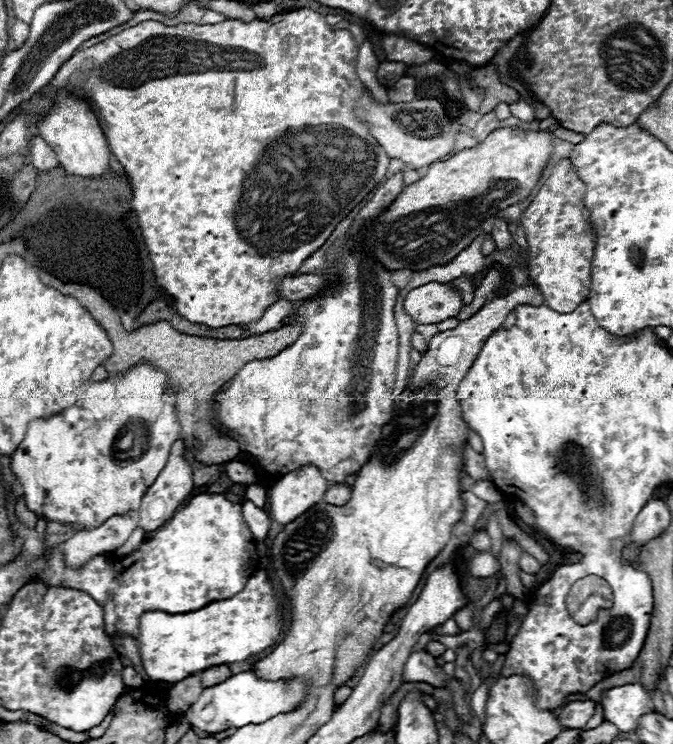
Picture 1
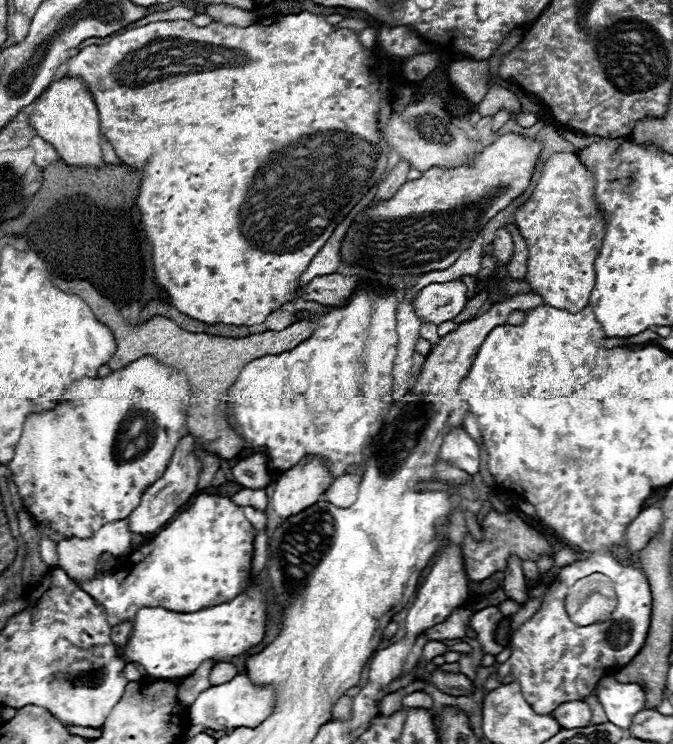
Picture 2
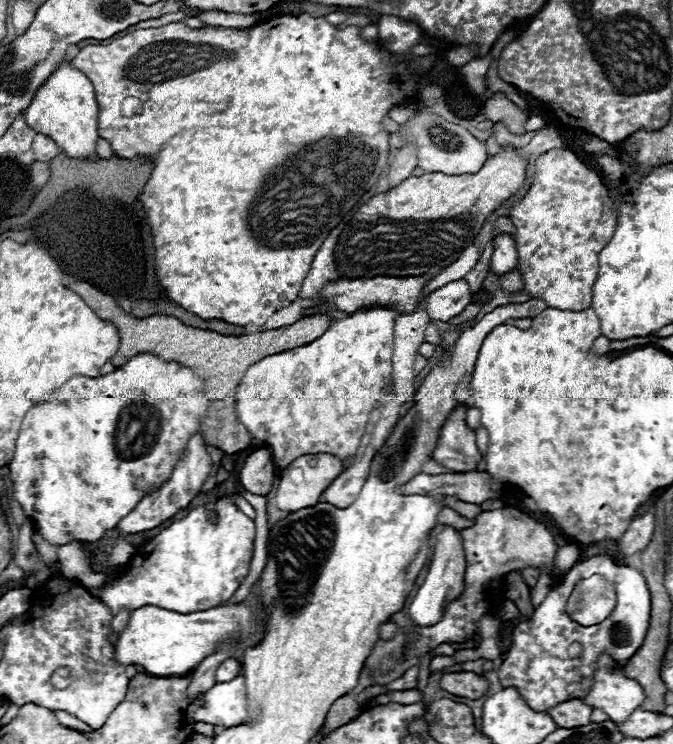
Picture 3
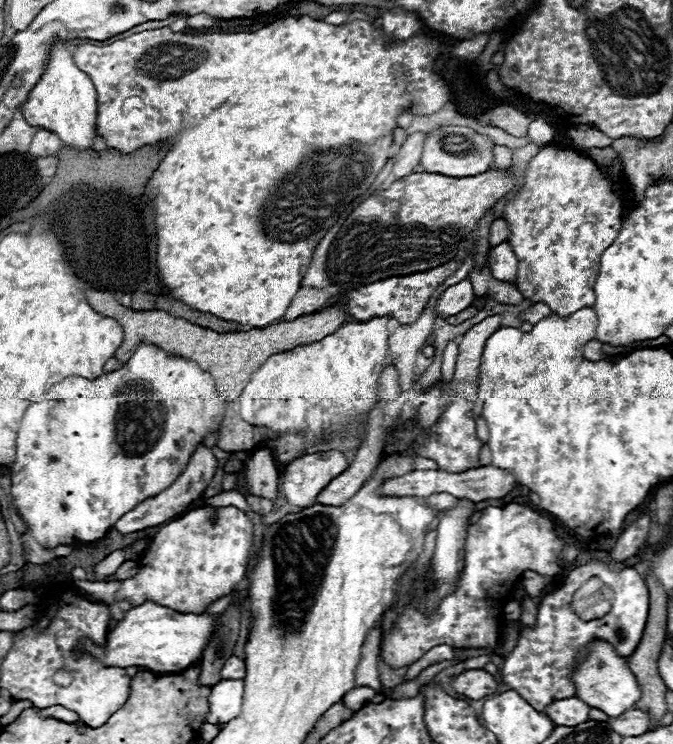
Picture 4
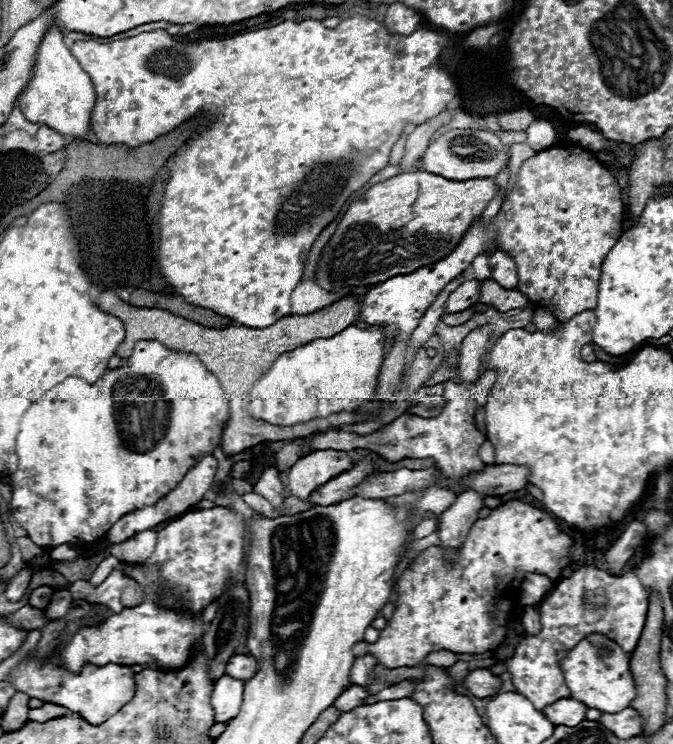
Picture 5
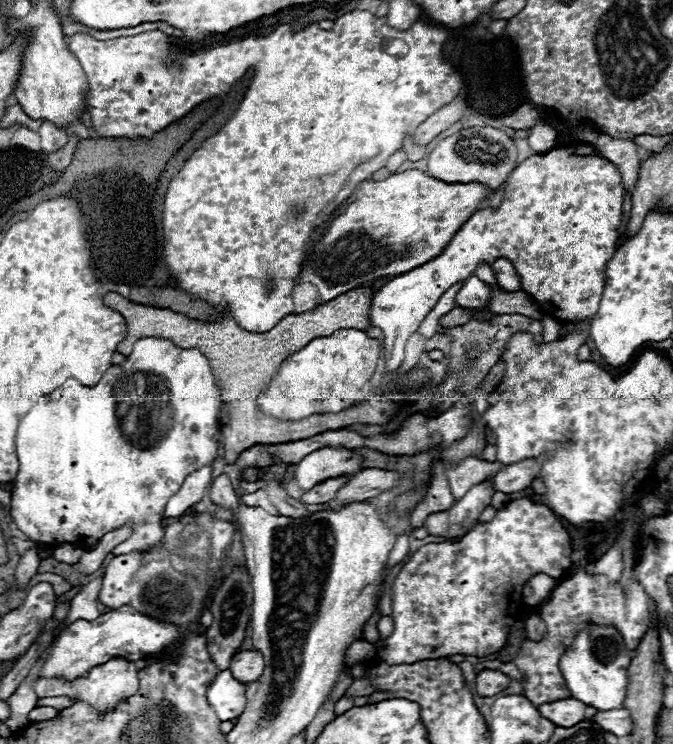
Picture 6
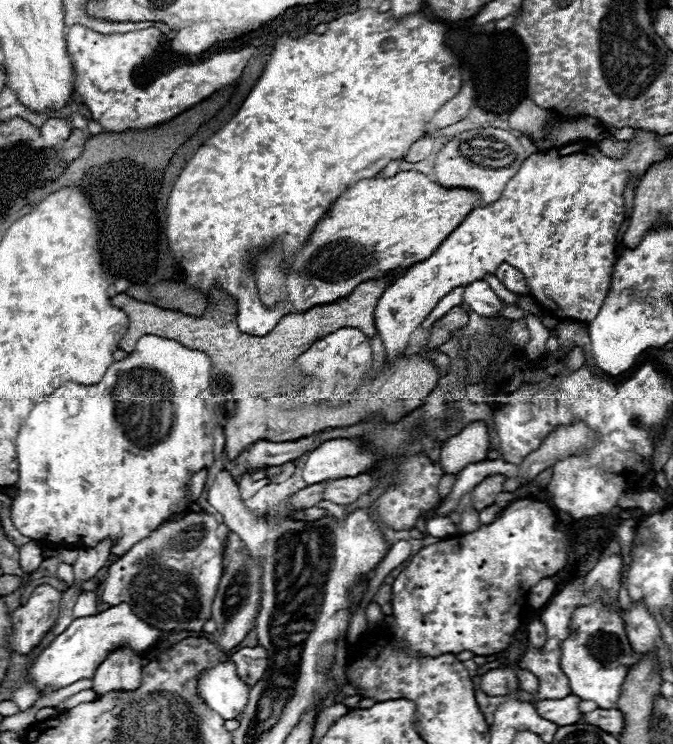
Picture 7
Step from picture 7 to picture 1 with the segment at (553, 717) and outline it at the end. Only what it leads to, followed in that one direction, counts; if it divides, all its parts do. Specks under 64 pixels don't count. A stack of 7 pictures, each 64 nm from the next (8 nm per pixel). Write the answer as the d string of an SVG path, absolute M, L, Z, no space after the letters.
M592 700L586 702L570 702L564 710L556 710L554 714L562 722L564 728L584 728L584 724L594 716L596 704Z

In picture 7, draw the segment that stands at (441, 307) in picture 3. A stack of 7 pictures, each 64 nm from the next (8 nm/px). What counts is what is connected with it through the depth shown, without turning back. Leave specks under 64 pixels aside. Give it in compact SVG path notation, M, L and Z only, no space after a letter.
M478 280L478 282L470 282L464 288L462 304L470 306L480 316L498 316L502 300L494 294L494 290L484 280Z

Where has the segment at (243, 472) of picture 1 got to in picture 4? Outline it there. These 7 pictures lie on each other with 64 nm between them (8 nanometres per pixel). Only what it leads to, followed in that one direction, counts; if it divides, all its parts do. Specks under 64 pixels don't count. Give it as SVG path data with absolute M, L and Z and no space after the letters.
M268 448L256 450L246 462L246 480L248 490L254 496L276 500L278 496L278 470L274 456Z

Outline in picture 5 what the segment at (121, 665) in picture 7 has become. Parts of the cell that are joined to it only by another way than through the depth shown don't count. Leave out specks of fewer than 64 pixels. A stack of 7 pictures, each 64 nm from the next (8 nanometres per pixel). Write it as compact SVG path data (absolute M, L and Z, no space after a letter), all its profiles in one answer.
M92 608L88 618L80 618L76 622L70 622L66 630L60 634L60 642L54 648L52 656L46 662L38 660L36 650L32 650L12 672L8 674L8 680L14 684L16 692L24 692L30 698L42 700L44 704L58 704L66 706L72 712L78 712L86 722L98 726L106 722L112 714L116 714L130 698L134 696L134 672L130 666L118 666L118 664L106 664L106 666L96 666L96 664L86 664L78 674L70 674L66 668L58 666L58 650L62 650L62 642L74 634L81 626L93 626L101 623L105 619L104 612L98 608Z

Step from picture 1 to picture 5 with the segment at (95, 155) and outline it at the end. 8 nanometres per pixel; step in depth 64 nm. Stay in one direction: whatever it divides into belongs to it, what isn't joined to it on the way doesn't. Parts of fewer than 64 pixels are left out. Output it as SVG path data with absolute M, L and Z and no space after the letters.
M52 26L46 32L44 42L38 50L34 78L18 98L18 106L26 116L26 120L42 124L40 130L36 132L36 144L38 144L36 150L40 154L52 154L64 148L66 140L70 142L86 140L86 134L92 130L90 118L94 112L94 102L96 102L96 90L90 76L80 68L78 60L72 56L70 48L64 42L62 32L56 26Z

